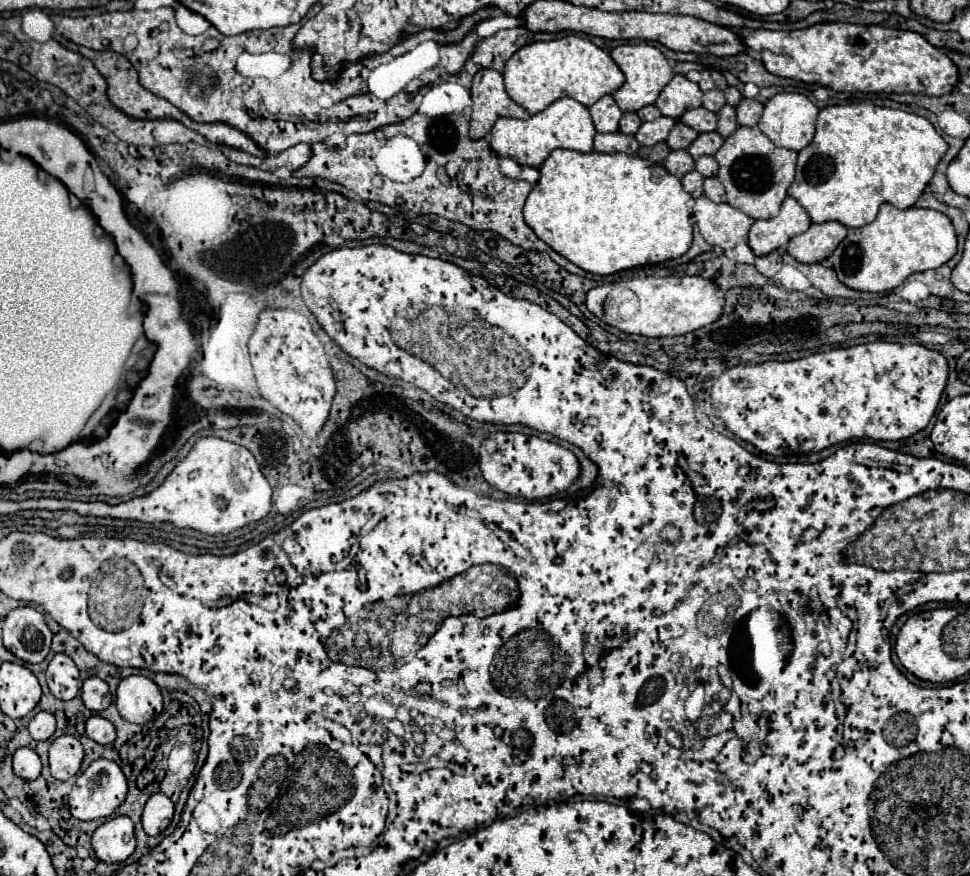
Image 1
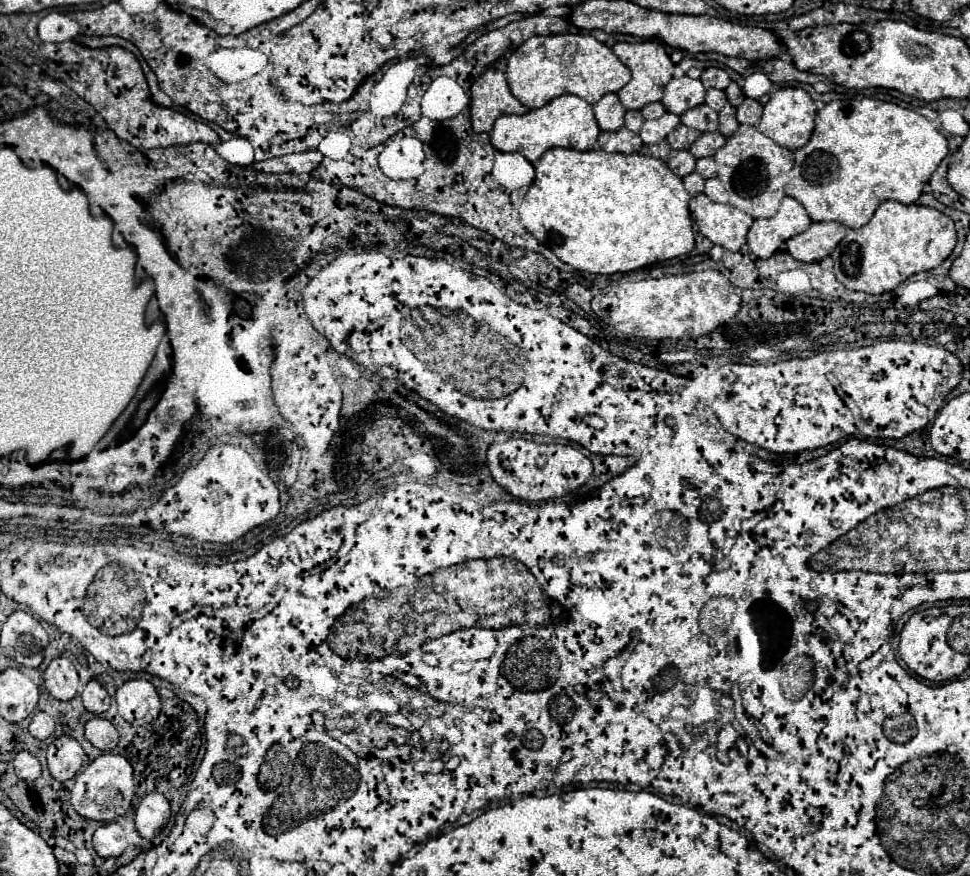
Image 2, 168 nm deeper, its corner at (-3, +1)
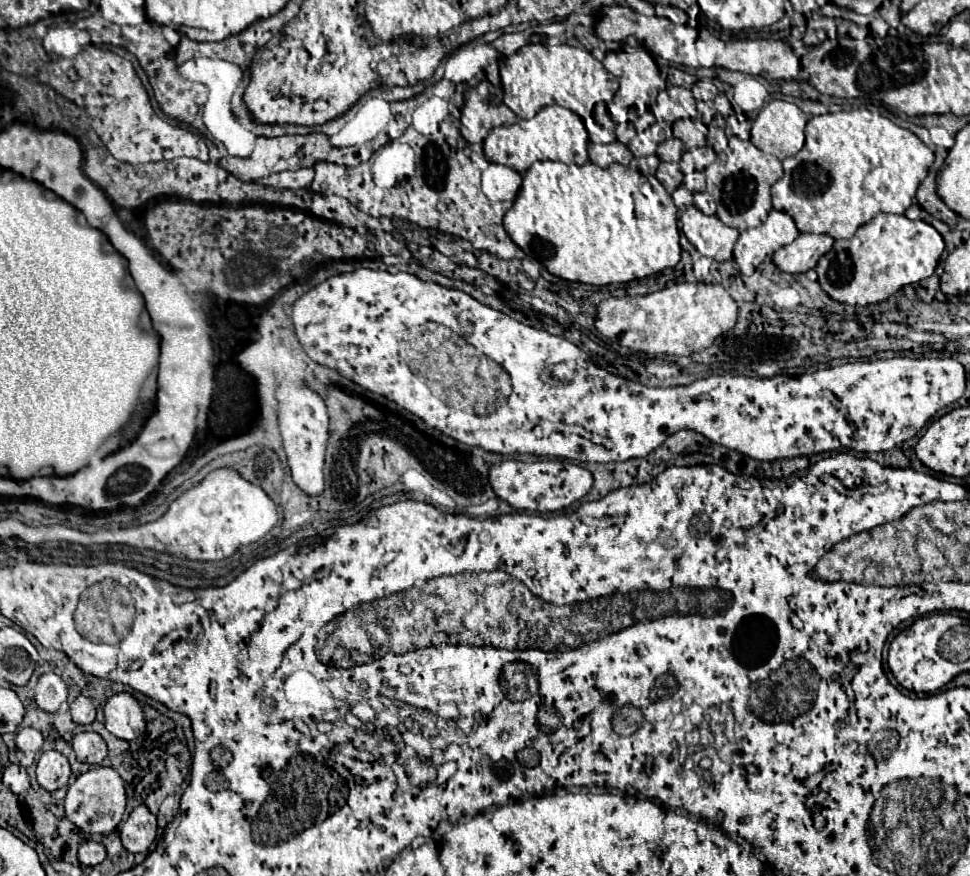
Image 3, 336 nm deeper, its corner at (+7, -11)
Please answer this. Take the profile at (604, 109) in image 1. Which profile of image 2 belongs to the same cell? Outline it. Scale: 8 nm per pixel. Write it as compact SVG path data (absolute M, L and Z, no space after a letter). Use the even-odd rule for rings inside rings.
M615 93L603 95L593 107L601 131L617 131L624 127L625 107Z

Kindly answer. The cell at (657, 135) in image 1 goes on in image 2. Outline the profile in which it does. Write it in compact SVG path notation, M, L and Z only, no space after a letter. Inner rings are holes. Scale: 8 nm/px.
M666 112L660 118L645 121L638 134L641 135L643 144L655 144L664 140L679 124L679 116Z

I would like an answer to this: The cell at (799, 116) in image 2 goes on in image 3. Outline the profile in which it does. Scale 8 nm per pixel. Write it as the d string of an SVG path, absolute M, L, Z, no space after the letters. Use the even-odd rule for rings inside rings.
M775 99L753 120L750 141L761 151L783 161L803 149L807 122L807 116L795 103Z

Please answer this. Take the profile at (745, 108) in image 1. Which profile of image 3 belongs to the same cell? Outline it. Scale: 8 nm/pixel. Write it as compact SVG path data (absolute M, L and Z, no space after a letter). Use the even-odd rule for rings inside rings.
M735 114L730 115L726 119L726 127L725 133L729 136L737 136L740 137L742 140L748 140L750 135L747 129L745 129L745 133L741 133L741 127L739 125L739 119L736 118Z

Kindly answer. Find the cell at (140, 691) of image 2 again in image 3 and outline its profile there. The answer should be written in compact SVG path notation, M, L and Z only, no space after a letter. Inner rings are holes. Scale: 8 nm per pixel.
M117 693L105 703L105 727L119 739L131 741L145 731L145 715L131 693Z

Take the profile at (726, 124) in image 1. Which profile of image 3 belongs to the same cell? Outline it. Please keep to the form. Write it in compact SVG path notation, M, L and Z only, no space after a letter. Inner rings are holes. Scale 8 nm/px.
M712 124L709 126L707 142L712 146L716 153L720 153L728 147L728 139L724 133L724 130Z

